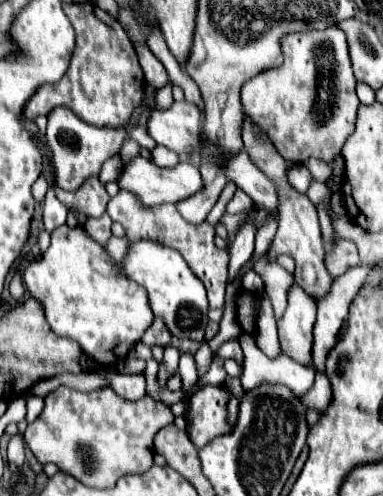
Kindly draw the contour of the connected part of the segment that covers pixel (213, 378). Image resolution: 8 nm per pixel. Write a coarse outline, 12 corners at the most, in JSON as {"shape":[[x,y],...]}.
{"shape":[[221,359],[197,381],[193,394],[206,384],[221,385],[227,374]]}

